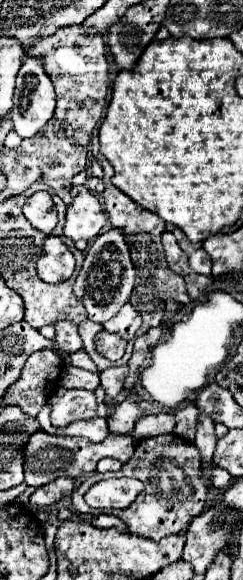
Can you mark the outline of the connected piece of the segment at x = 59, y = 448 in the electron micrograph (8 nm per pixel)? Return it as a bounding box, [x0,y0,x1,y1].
[24,431,136,487]

